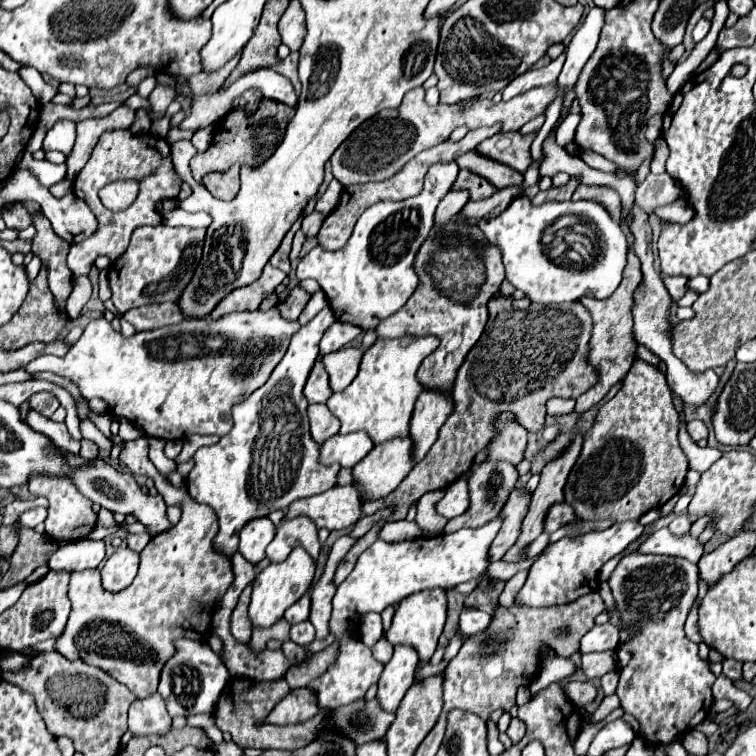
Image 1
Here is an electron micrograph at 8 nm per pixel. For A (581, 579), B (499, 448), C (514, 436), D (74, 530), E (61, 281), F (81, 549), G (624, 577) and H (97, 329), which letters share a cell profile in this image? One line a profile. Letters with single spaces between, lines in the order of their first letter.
A
B C
D
E
F
G
H

